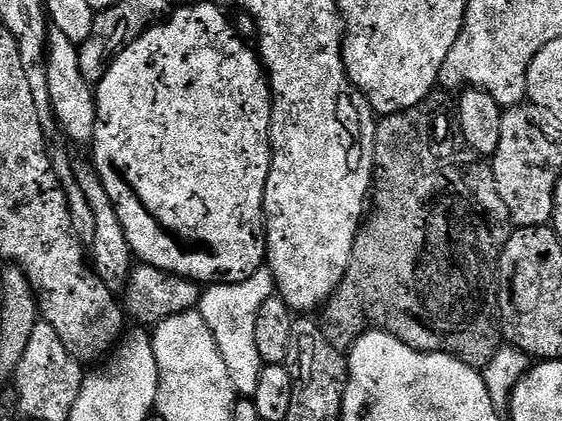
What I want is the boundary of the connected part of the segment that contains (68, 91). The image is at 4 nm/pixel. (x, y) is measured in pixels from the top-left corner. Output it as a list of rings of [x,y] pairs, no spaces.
[[[51,28],[46,35],[46,74],[48,75],[48,95],[54,112],[57,128],[63,129],[78,145],[89,146],[96,131],[96,93],[84,79],[80,71],[78,46],[64,35],[64,31]]]

